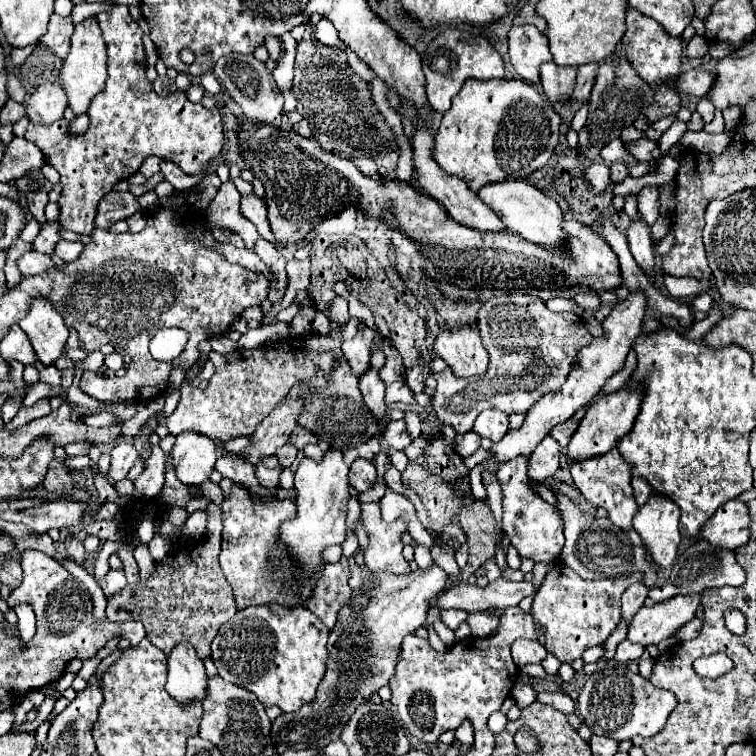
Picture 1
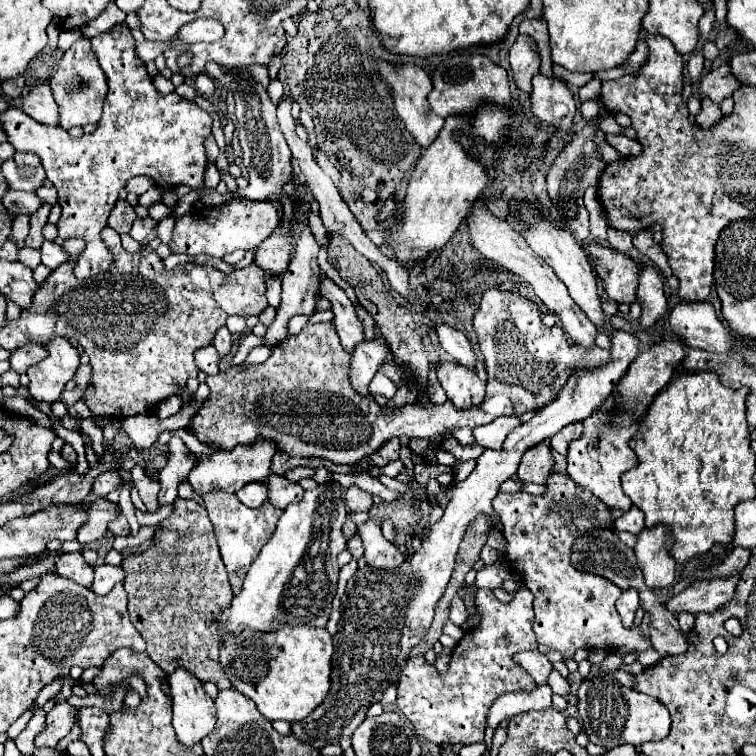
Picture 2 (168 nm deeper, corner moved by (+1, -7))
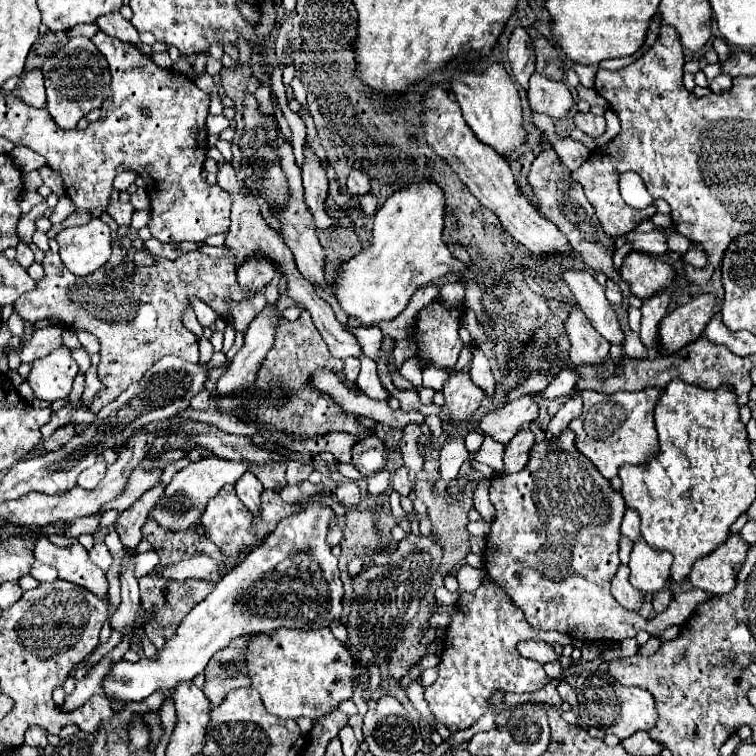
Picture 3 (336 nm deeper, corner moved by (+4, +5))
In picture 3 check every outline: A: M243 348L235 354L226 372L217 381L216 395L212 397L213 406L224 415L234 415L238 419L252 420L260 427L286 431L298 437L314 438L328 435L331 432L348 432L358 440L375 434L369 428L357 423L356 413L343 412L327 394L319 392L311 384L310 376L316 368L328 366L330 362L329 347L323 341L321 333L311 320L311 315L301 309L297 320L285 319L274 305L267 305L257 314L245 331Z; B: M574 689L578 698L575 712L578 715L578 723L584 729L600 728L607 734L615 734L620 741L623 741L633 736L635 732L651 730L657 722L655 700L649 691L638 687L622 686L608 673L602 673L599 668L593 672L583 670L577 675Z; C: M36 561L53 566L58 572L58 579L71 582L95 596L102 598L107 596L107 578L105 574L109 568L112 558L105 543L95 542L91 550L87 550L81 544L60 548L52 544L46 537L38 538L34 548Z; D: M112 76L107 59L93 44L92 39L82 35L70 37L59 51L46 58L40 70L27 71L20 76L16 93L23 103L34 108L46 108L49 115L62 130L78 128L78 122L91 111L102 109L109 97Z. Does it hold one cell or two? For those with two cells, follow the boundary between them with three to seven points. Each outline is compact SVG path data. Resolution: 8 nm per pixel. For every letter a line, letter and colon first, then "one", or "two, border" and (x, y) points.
A: two, border (280, 314), (277, 317), (272, 345), (261, 362), (254, 383), (236, 395), (216, 395)
B: one
C: two, border (88, 550), (87, 553), (90, 559), (105, 571)
D: two, border (41, 69), (44, 88), (46, 107)

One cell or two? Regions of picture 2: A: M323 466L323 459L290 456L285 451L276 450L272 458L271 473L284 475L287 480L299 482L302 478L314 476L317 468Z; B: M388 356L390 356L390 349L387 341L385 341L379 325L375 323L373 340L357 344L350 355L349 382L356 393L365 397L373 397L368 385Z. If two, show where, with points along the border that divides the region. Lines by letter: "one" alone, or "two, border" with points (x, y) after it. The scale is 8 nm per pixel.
A: two, border (314, 471), (309, 466), (296, 465), (282, 474)
B: one

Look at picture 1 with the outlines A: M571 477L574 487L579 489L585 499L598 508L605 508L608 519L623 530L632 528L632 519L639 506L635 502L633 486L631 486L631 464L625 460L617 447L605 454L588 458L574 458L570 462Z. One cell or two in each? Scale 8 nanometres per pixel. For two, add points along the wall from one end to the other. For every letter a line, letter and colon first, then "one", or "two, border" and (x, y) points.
A: one

